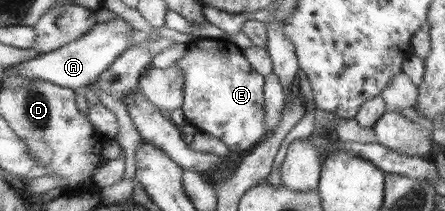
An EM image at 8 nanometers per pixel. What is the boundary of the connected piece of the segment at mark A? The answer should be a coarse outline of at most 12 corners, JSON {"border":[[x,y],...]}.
{"border":[[121,17],[17,64],[24,79],[86,90],[129,49]]}

